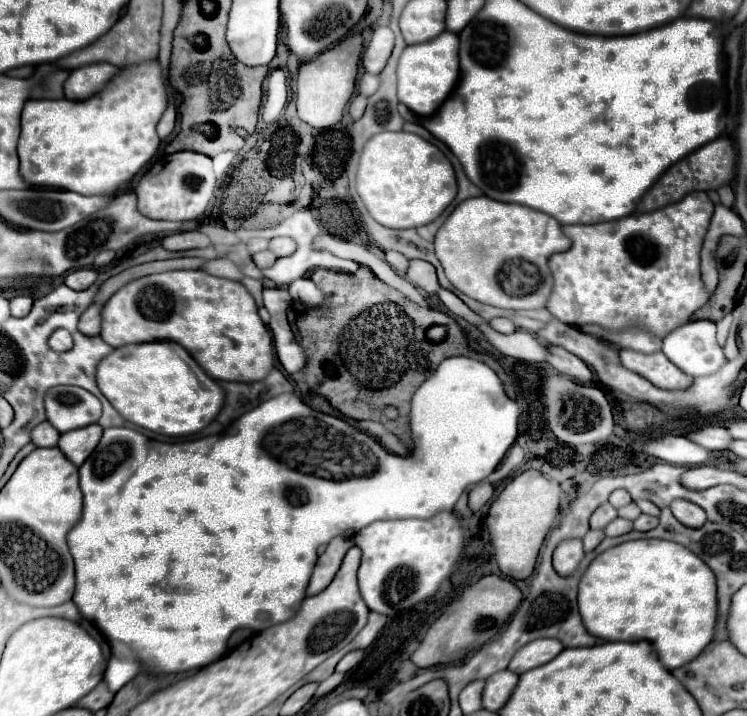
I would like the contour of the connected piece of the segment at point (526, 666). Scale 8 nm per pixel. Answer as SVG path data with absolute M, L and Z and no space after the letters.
M537 639L529 645L521 647L515 657L509 663L509 671L523 675L525 671L549 663L549 659L555 659L563 651L563 643L557 639Z

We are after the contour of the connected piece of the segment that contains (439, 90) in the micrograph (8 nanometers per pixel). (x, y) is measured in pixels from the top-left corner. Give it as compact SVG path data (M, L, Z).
M451 31L441 33L429 43L407 47L397 65L397 95L415 115L433 115L451 95L459 81L459 37Z

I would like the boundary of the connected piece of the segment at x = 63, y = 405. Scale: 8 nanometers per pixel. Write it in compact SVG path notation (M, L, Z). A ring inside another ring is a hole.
M53 387L45 395L47 421L57 427L59 433L87 427L101 417L101 403L95 395L81 387Z

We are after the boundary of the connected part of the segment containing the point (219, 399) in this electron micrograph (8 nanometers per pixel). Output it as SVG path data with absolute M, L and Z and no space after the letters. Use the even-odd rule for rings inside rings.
M153 341L113 349L97 367L97 387L123 419L169 437L205 429L223 407L223 389L177 343Z

